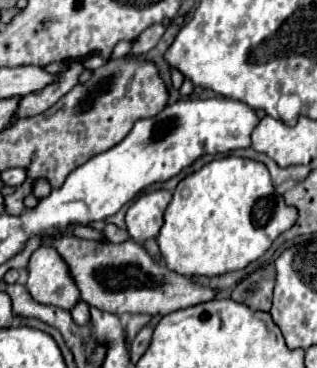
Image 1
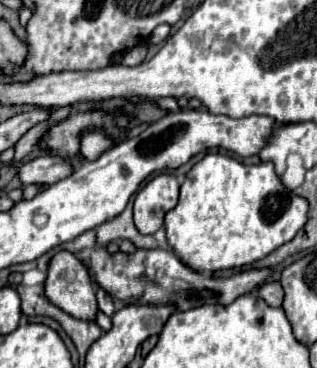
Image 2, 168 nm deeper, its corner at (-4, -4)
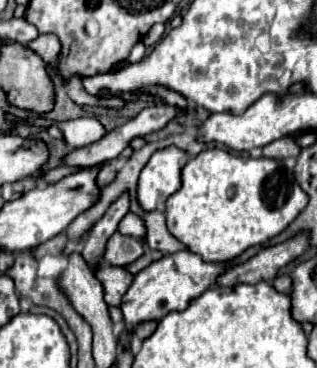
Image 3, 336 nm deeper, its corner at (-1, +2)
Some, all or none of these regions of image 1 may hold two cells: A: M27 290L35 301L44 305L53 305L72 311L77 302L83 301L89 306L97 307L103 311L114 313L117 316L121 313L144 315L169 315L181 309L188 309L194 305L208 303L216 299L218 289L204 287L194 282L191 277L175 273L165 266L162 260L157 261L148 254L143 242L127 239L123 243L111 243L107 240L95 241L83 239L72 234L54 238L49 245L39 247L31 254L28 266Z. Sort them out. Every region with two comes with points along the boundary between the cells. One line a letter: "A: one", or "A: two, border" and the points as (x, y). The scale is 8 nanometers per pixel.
A: two, border (49, 245), (58, 252), (67, 265), (71, 277), (78, 288), (80, 300)

